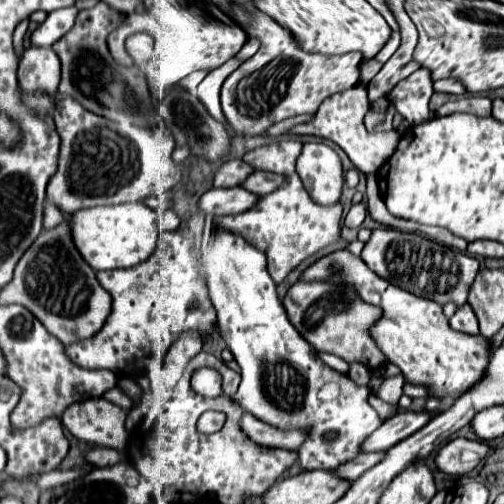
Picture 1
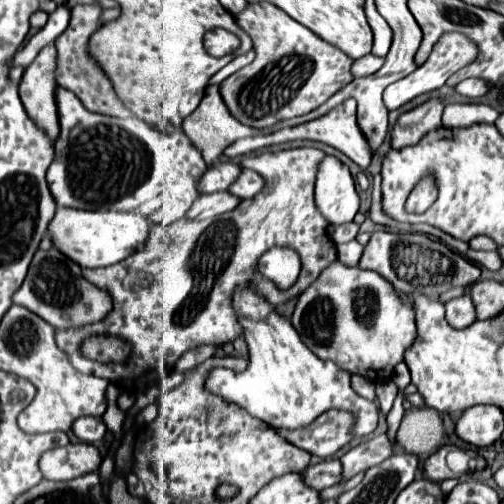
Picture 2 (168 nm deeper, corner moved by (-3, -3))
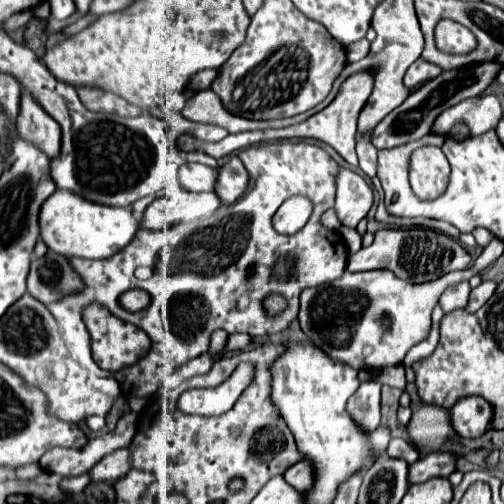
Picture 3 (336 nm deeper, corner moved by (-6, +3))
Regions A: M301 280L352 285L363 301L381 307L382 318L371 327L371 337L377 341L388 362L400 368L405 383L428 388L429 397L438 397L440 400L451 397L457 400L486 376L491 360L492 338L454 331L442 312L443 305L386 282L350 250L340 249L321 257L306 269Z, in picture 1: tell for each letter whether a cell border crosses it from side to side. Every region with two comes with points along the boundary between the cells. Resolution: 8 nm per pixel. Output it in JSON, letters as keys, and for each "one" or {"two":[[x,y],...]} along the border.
{"A":"one"}

